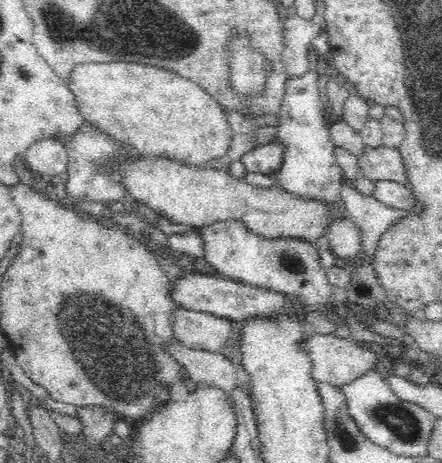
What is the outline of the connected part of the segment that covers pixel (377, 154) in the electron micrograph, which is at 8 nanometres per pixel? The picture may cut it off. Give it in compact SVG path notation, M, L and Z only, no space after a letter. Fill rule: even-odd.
M384 145L365 147L363 153L357 157L364 178L374 182L392 180L405 187L410 184L400 149L393 149Z

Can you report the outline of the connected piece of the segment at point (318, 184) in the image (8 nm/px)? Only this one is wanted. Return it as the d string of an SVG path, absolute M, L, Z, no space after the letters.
M309 70L302 76L287 77L285 82L285 95L278 112L278 126L276 126L275 139L286 144L283 163L279 170L279 186L294 196L300 198L318 198L322 202L334 203L338 201L338 192L346 178L342 168L334 155L334 143L330 135L330 125L324 117L324 106L318 91L318 72Z

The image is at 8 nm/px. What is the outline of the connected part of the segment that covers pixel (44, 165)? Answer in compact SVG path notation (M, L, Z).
M46 138L30 145L23 157L30 170L50 176L66 172L68 155L65 144L54 138Z

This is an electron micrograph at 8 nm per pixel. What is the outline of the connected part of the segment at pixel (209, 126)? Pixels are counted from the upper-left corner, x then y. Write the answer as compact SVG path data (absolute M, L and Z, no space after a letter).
M110 62L110 64L82 64L68 78L68 87L74 93L76 105L83 120L117 142L126 144L135 155L164 157L188 166L203 166L208 160L220 158L228 152L233 130L218 98L208 94L196 82L162 70L156 66L144 66L134 62Z

